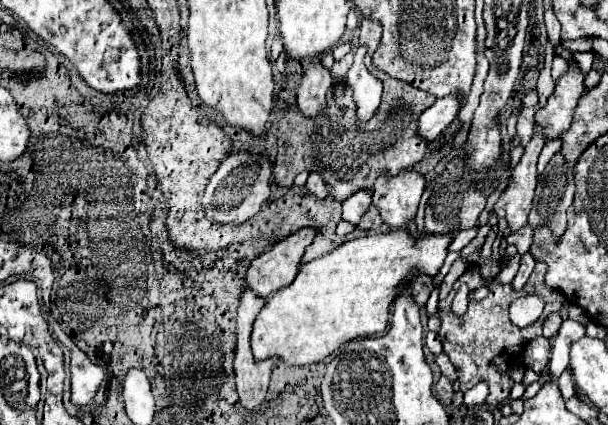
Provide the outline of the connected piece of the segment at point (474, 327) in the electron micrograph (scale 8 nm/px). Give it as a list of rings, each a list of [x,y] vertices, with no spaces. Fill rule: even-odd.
[[[475,269],[467,277],[469,291],[475,291],[479,287],[489,287],[489,295],[483,301],[471,301],[465,315],[455,315],[451,311],[451,301],[453,301],[453,295],[457,293],[457,289],[461,285],[465,285],[465,273],[457,279],[457,283],[455,283],[453,291],[449,293],[449,297],[445,301],[439,301],[441,327],[439,327],[437,333],[439,333],[441,343],[443,343],[443,353],[451,359],[453,367],[457,369],[461,391],[465,393],[467,389],[475,387],[479,381],[485,381],[489,385],[487,403],[491,407],[497,407],[497,405],[501,405],[501,403],[505,403],[509,399],[509,391],[513,387],[513,379],[509,375],[509,365],[523,353],[525,345],[531,339],[535,339],[537,335],[541,335],[539,327],[543,325],[543,321],[551,313],[557,313],[561,309],[561,305],[565,303],[565,297],[563,297],[561,291],[547,287],[547,311],[537,321],[537,325],[533,325],[531,329],[519,329],[519,327],[515,327],[509,321],[509,305],[517,297],[521,297],[525,291],[515,291],[511,285],[499,285],[499,283],[493,283],[493,281],[485,281],[481,277],[479,269]]]

